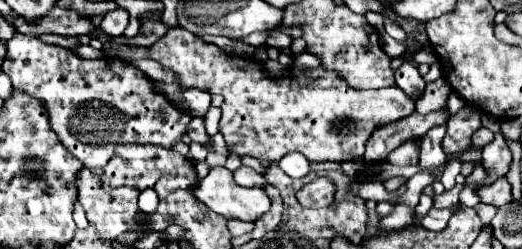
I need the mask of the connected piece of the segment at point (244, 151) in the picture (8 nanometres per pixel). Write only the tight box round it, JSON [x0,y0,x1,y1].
[149,29,415,163]

